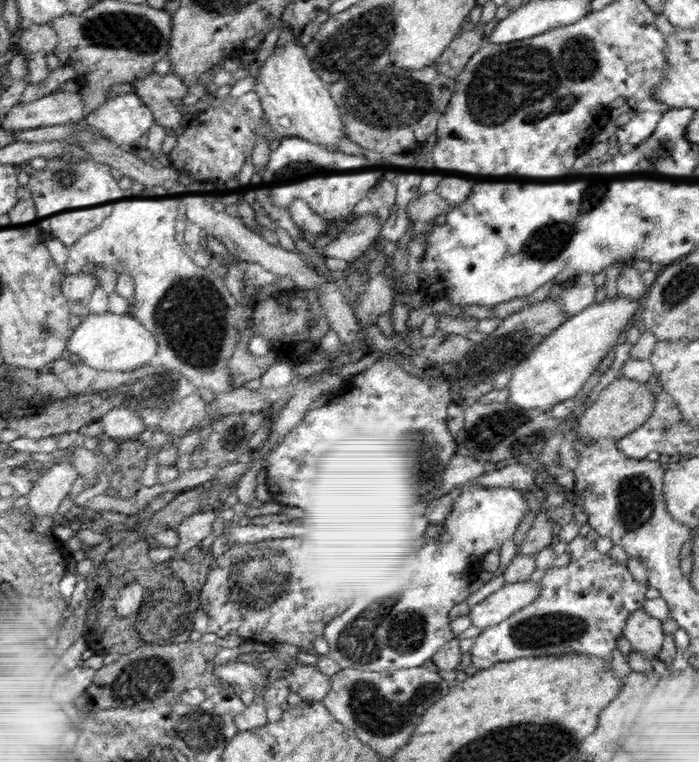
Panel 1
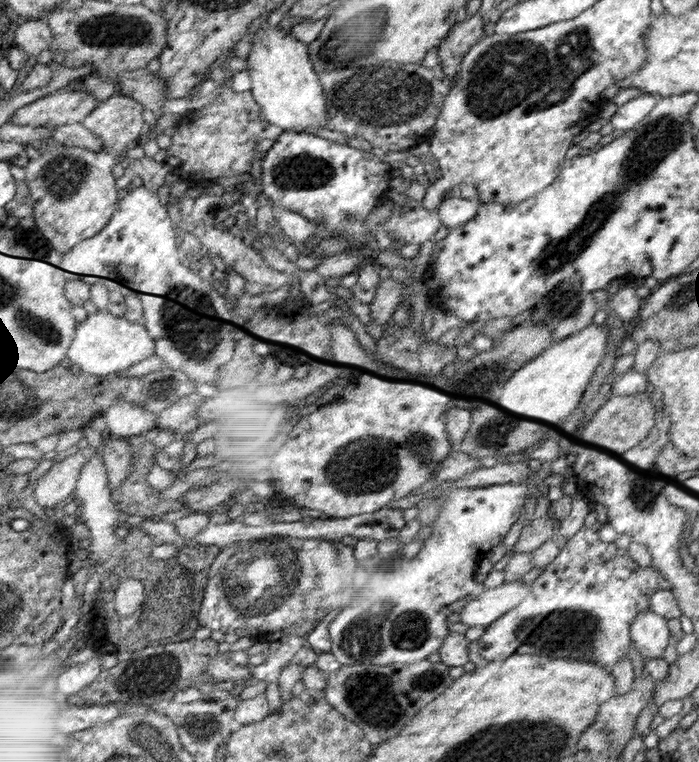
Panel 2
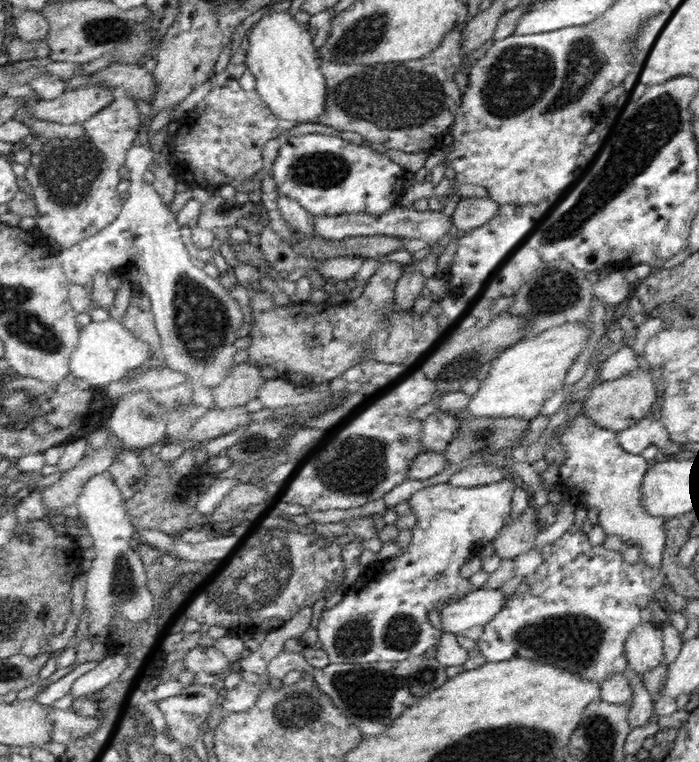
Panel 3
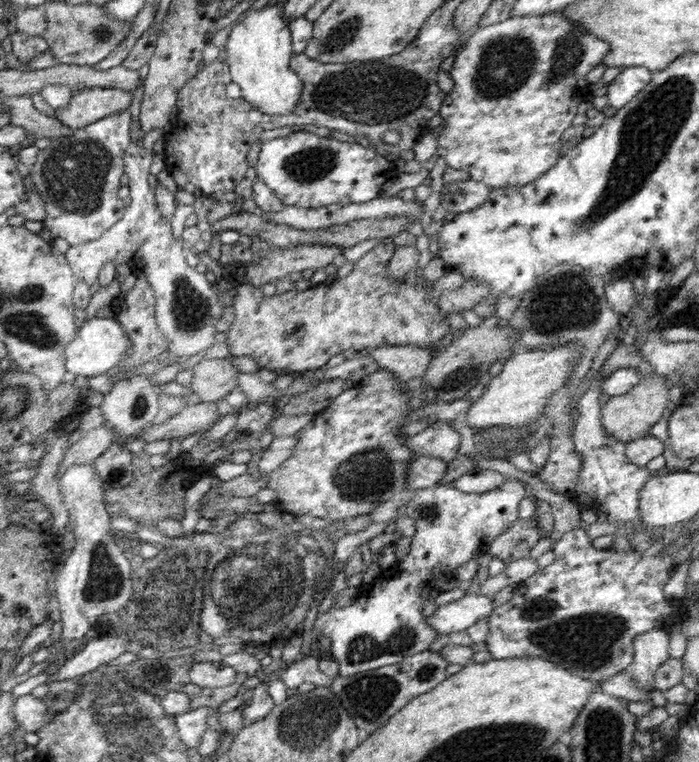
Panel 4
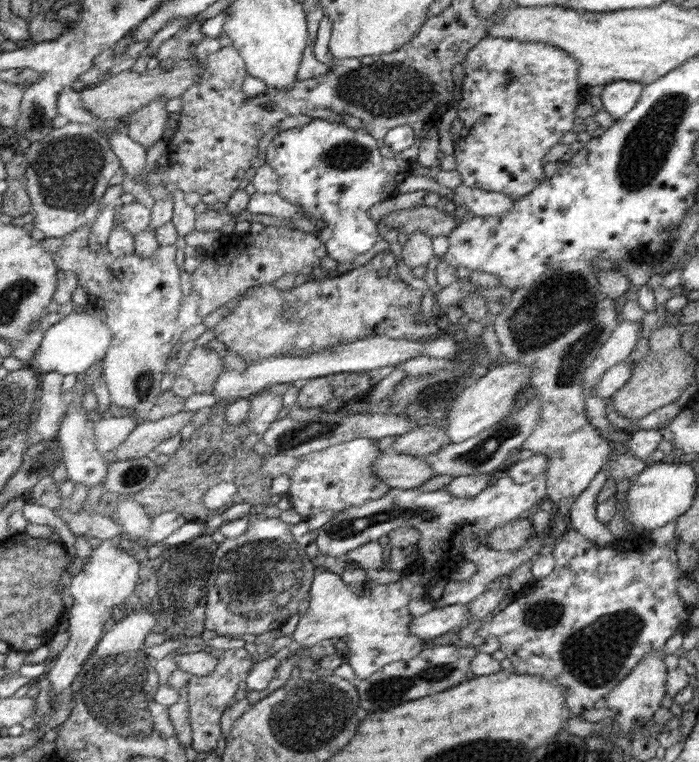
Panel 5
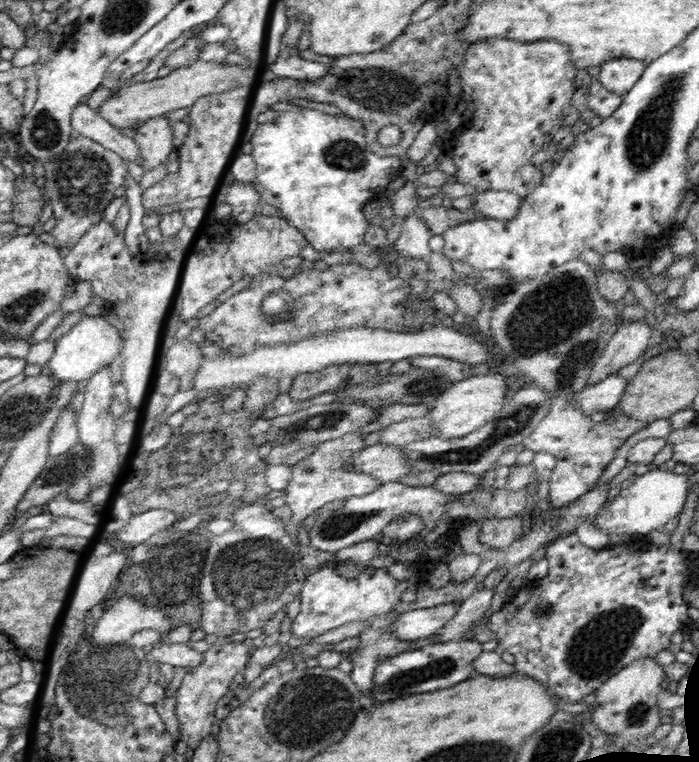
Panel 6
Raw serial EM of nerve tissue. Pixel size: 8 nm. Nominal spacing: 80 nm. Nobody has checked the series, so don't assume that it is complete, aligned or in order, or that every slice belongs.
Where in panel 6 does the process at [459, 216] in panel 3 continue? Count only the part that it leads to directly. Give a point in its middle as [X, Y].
[495, 205]

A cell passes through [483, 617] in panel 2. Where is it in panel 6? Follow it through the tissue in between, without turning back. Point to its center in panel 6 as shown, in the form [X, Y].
[414, 625]

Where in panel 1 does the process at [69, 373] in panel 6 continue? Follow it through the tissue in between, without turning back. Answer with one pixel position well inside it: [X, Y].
[107, 342]

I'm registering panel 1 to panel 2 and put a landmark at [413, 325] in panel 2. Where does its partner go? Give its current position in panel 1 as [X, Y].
[415, 306]

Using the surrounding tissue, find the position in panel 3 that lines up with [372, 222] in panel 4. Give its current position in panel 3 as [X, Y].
[388, 234]

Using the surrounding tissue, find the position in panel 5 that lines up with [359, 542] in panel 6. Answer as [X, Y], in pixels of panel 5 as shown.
[361, 548]

